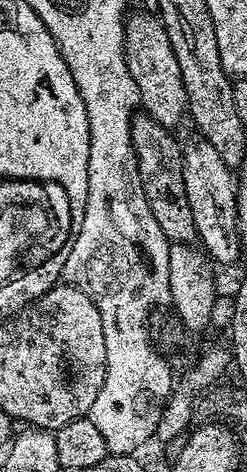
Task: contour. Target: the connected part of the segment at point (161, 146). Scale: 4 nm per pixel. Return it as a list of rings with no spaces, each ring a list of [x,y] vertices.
[[[144,112],[134,115],[131,124],[132,145],[135,146],[136,161],[139,162],[139,178],[159,228],[170,243],[192,243],[196,239],[194,218],[188,205],[183,183],[182,147],[177,144],[170,129],[155,122]]]

